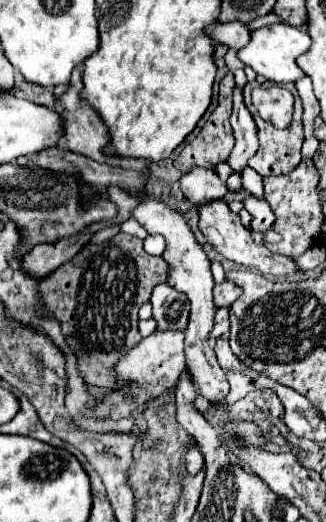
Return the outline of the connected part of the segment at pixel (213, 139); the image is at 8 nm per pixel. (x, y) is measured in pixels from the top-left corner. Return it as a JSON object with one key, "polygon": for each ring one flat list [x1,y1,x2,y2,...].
{"polygon":[[228,73,220,83,220,103,206,121,204,129,182,149,174,167,180,173,190,171,192,167,212,169,214,165,228,161,230,151,234,147,232,127,230,127,230,111,232,111,232,91,234,91,234,75]]}

